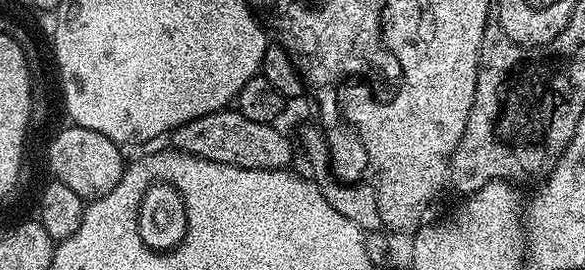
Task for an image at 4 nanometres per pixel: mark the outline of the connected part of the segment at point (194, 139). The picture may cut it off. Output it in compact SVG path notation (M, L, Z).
M237 109L214 111L205 117L197 117L170 132L170 146L193 157L217 161L221 165L233 165L241 169L282 171L290 168L291 143L278 131L278 126L249 121Z

